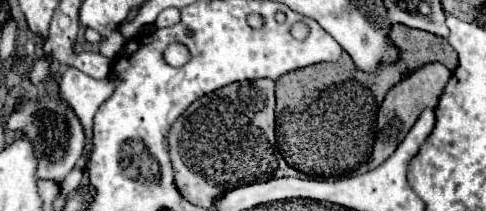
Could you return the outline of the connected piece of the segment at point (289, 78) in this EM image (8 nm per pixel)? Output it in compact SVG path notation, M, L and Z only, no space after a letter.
M392 25L388 37L400 51L400 59L392 67L364 73L352 63L348 53L342 53L336 63L316 63L304 67L306 71L296 69L276 79L276 141L280 155L290 167L312 179L326 179L358 169L372 151L376 111L388 89L426 63L440 61L450 71L458 67L458 55L444 37L406 25Z

